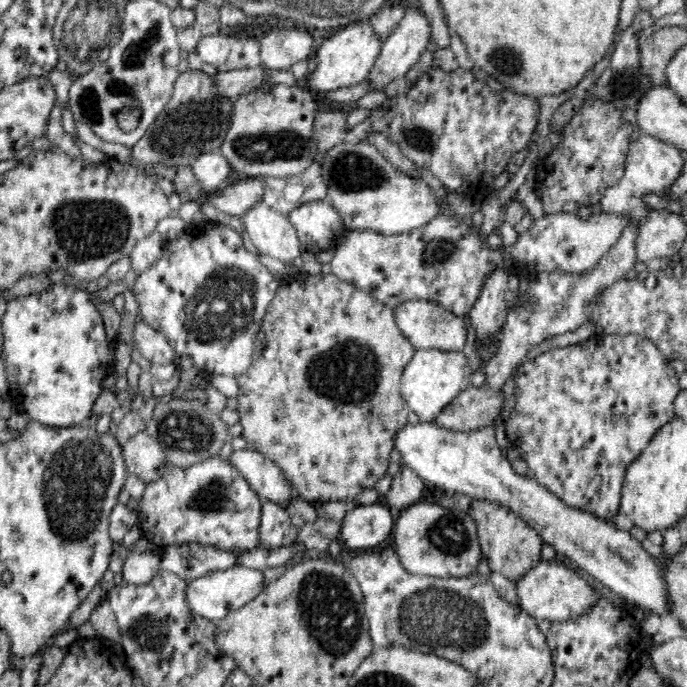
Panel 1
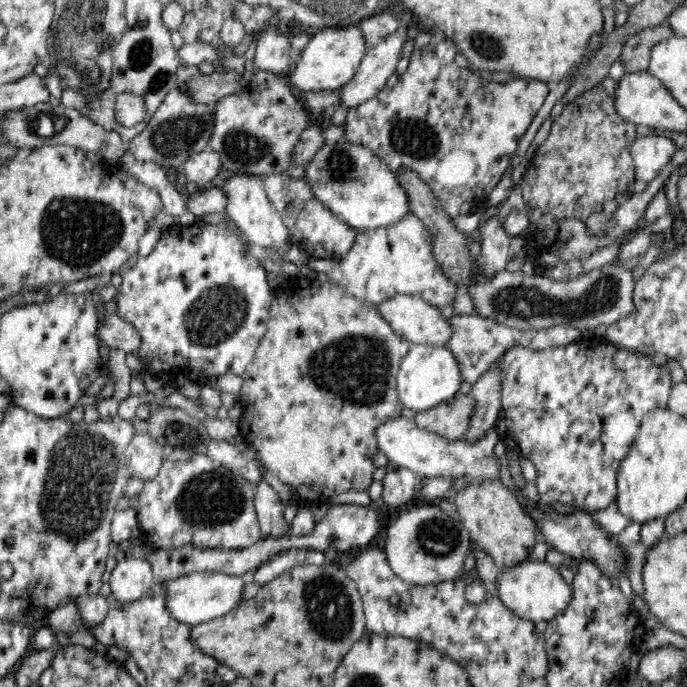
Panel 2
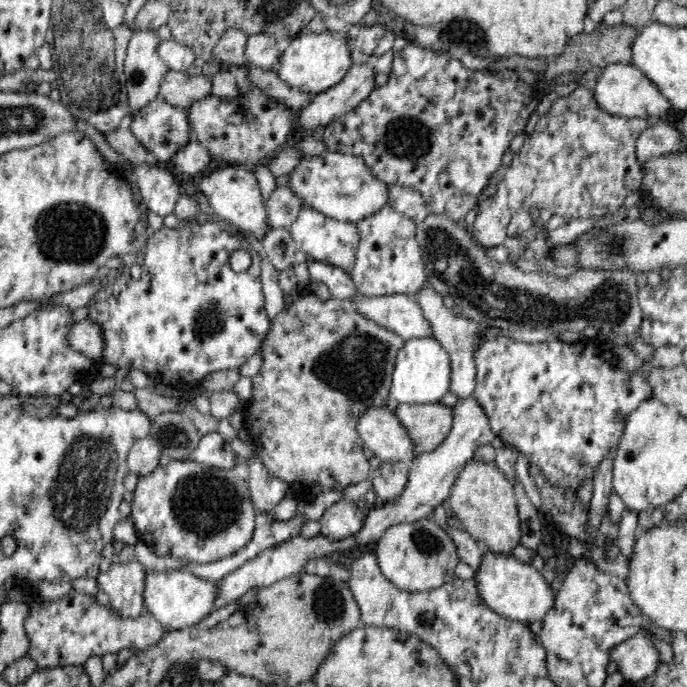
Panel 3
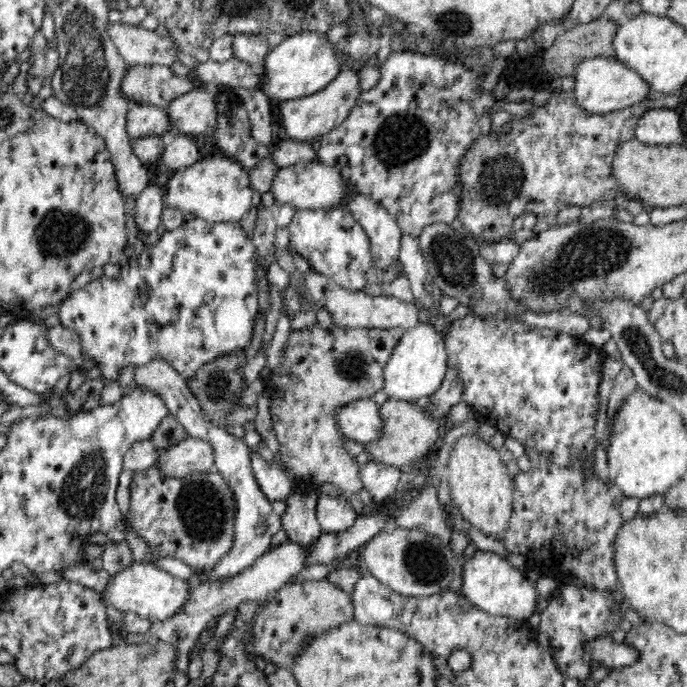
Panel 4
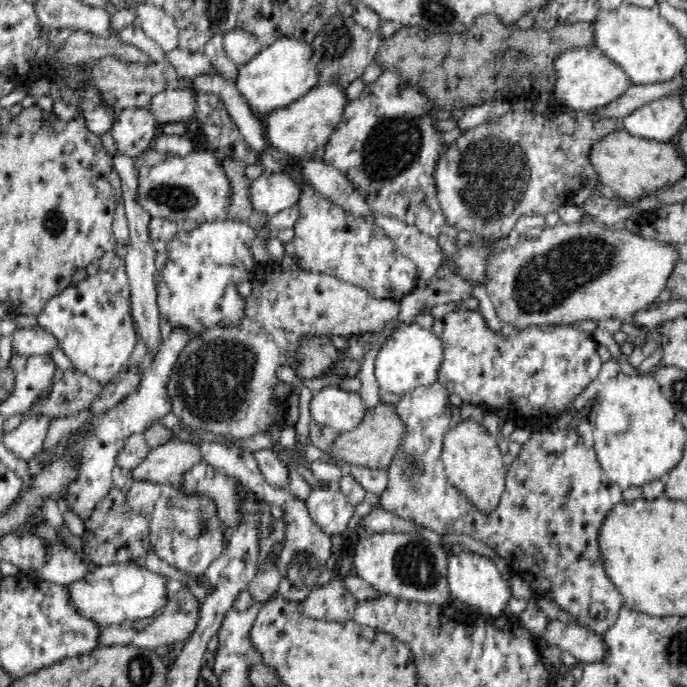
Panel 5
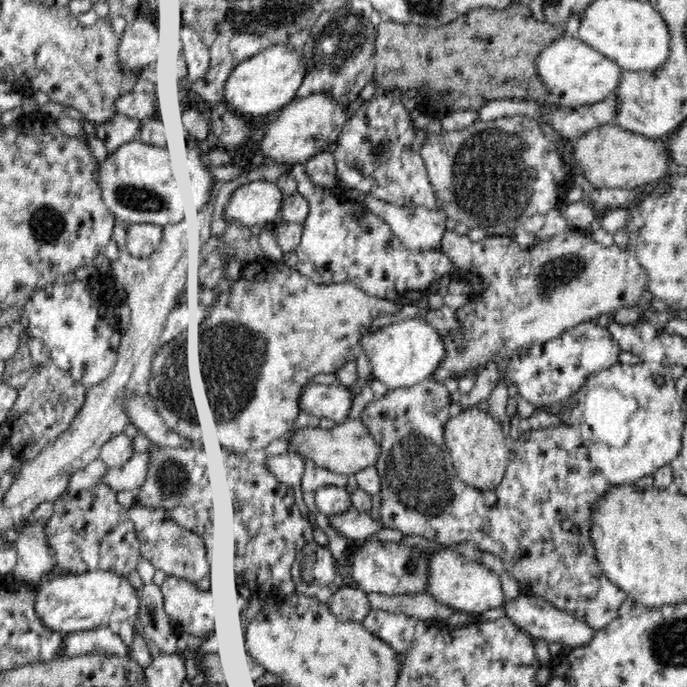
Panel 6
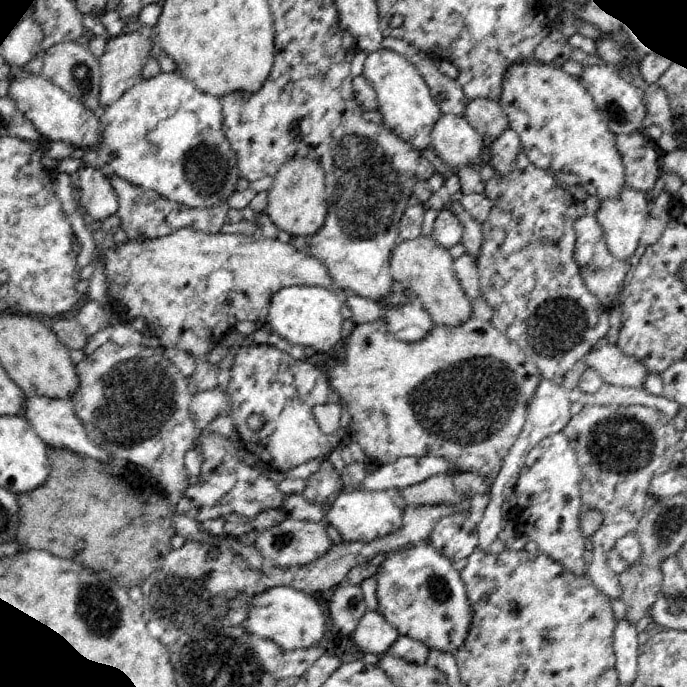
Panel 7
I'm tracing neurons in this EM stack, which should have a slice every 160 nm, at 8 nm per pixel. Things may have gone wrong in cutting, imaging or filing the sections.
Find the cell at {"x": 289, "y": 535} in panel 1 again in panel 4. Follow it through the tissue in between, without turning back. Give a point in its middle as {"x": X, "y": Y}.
{"x": 277, "y": 486}

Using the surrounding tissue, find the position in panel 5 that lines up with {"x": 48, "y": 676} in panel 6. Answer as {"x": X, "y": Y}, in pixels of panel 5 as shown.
{"x": 57, "y": 675}

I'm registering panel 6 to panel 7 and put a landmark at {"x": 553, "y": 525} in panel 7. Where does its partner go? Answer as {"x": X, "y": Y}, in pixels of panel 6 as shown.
{"x": 59, "y": 313}

